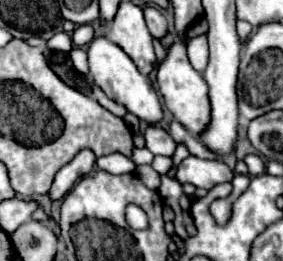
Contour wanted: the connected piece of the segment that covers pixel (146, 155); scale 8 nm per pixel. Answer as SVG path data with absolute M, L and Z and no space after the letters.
M134 147L130 159L136 163L136 165L146 165L146 163L152 163L152 153L146 149L146 147Z

